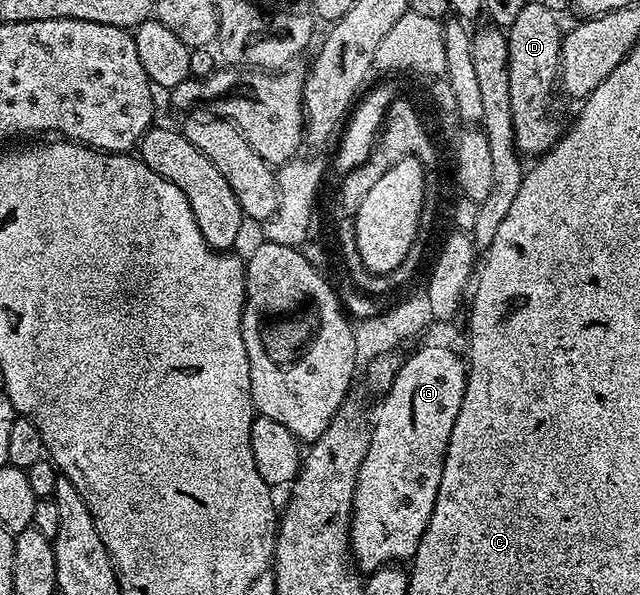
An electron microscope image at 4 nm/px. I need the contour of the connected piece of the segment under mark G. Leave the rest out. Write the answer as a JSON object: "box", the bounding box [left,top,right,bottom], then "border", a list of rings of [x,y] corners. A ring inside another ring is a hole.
{"box":[351,344,467,574],"border":[[[427,344],[400,363],[399,372],[393,378],[393,386],[382,393],[380,400],[383,401],[375,412],[375,424],[373,420],[370,425],[371,441],[357,474],[351,507],[351,555],[354,567],[360,573],[370,574],[378,568],[385,568],[396,562],[407,562],[414,557],[437,502],[449,434],[453,434],[453,422],[457,422],[457,414],[465,398],[467,369],[464,357],[462,360],[453,349],[446,348],[443,344]]]}

